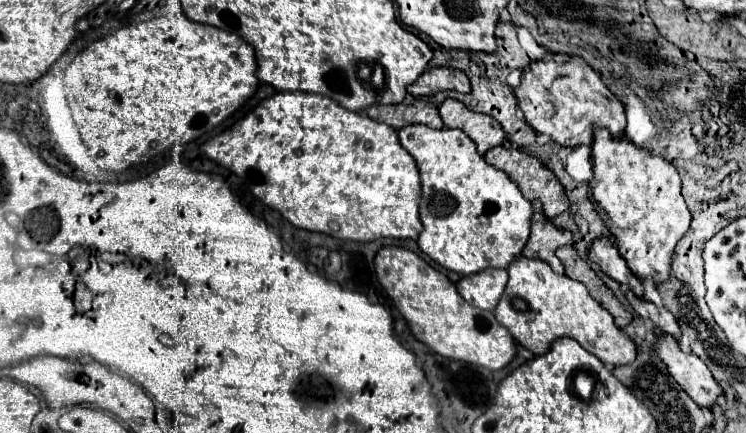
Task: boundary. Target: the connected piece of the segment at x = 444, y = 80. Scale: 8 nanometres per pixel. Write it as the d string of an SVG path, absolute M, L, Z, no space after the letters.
M432 67L424 71L414 85L408 87L408 95L422 97L422 95L432 95L436 91L446 91L446 89L468 93L470 81L466 73L460 69L450 69L450 67Z

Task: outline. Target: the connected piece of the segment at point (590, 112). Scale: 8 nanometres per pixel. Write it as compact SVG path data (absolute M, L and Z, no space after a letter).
M554 53L546 55L542 61L532 63L522 73L522 83L516 87L516 97L522 101L520 109L528 125L548 135L562 147L592 145L594 129L608 129L612 137L622 137L626 127L624 105L610 93L602 77L576 55Z

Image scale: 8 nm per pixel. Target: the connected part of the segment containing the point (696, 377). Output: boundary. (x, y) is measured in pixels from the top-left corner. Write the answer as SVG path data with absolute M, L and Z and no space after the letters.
M660 333L654 345L670 375L698 405L710 407L712 403L716 403L718 395L722 395L722 389L698 355L682 351L676 339L666 333Z

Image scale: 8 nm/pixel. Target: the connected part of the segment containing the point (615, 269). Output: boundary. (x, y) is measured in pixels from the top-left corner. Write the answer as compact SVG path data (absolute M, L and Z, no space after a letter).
M598 237L588 245L588 259L594 261L608 277L612 277L618 283L624 283L628 287L632 287L632 291L642 297L644 295L644 287L642 281L628 269L626 261L622 259L622 255L618 253L612 237Z

